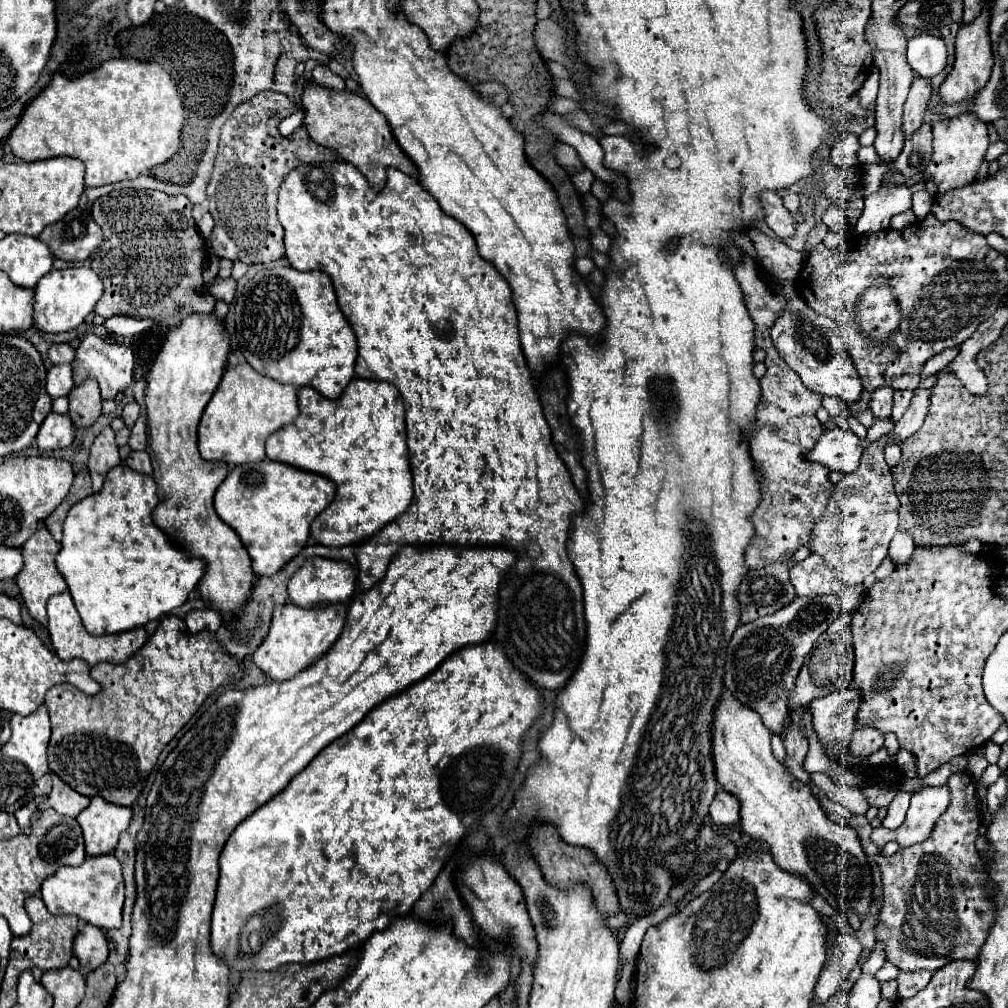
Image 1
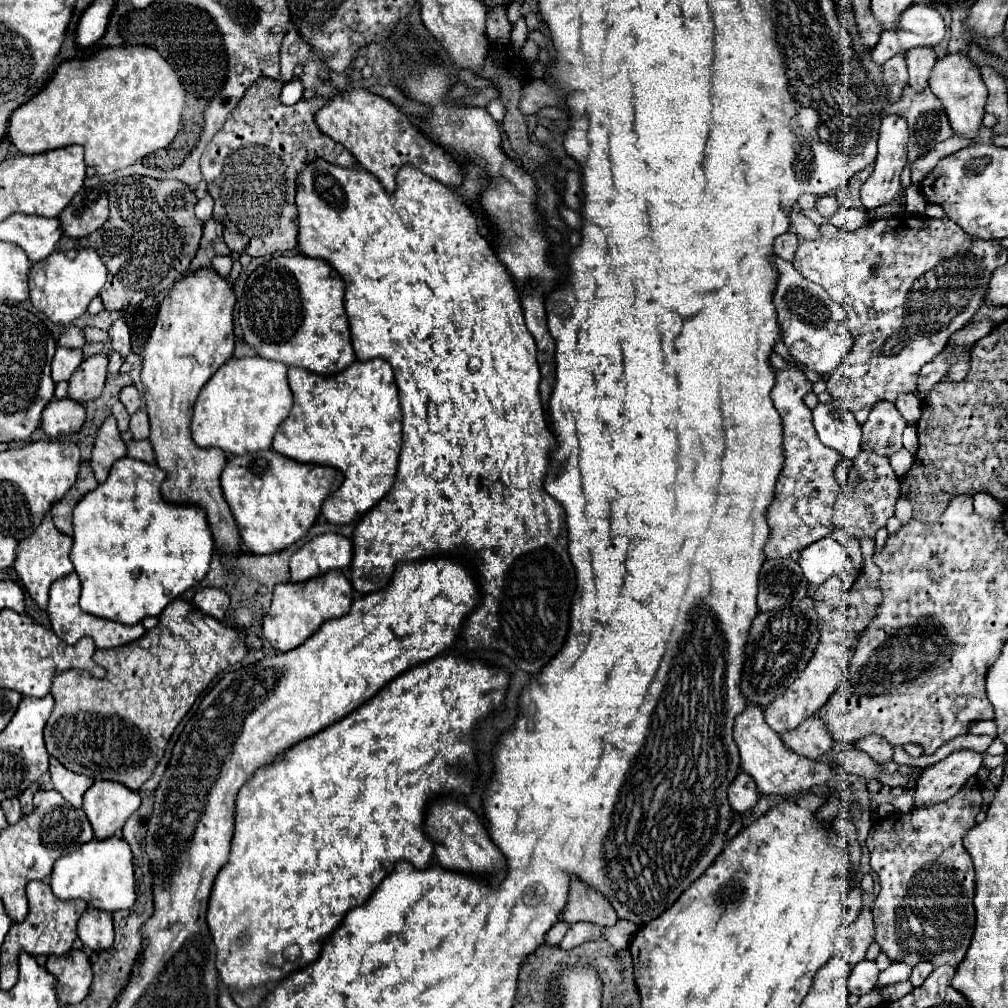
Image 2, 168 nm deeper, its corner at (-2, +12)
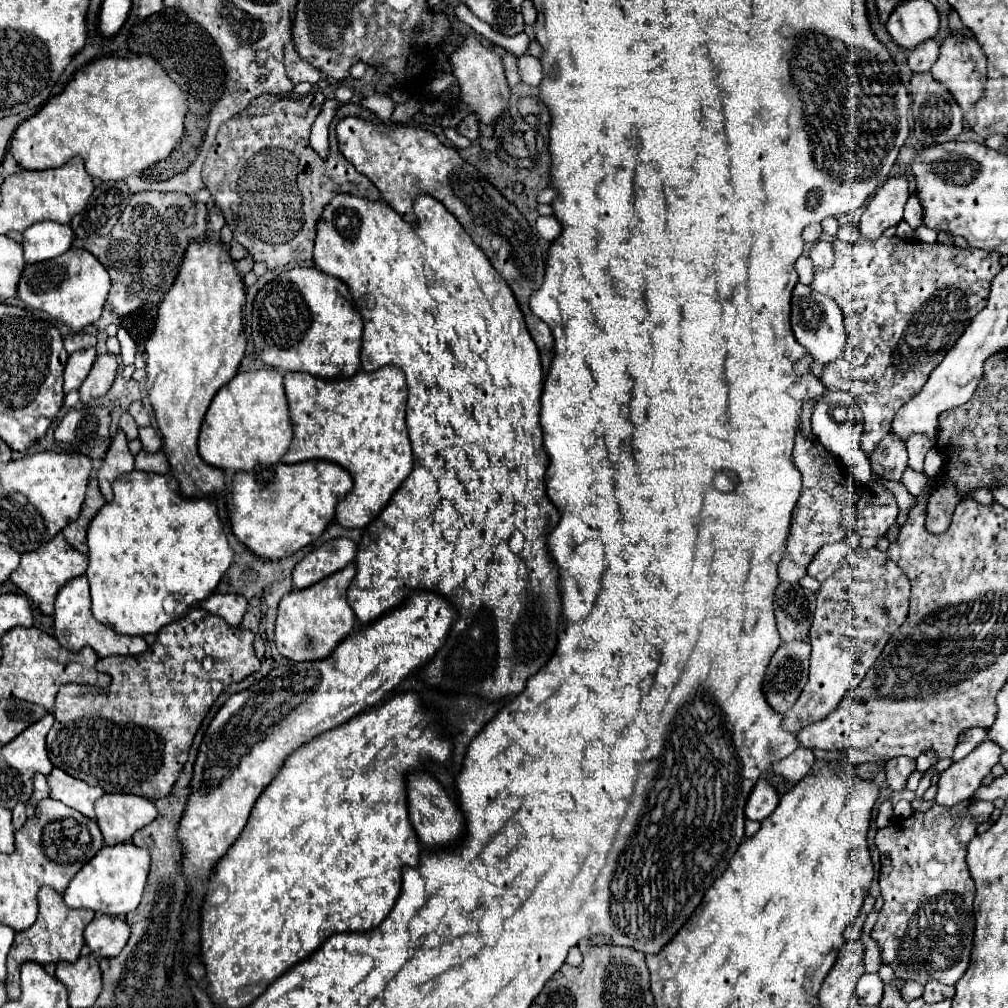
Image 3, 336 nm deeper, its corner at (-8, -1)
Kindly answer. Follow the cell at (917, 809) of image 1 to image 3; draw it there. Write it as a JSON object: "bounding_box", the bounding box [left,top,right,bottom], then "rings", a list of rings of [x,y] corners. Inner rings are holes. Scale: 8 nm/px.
{"bounding_box":[934,739,1002,805],"rings":[[[984,739],[982,745],[978,745],[970,755],[940,773],[938,793],[934,801],[940,805],[956,805],[958,801],[970,799],[982,785],[982,779],[1000,761],[1000,755],[1002,749],[998,749],[994,741]]]}

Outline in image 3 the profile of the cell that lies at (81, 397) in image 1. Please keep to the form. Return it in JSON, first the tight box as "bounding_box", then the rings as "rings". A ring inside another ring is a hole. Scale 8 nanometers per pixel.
{"bounding_box":[80,353,116,401],"rings":[[[112,353],[106,355],[98,355],[94,361],[92,371],[88,373],[88,377],[84,379],[84,383],[80,385],[80,401],[90,401],[96,397],[102,397],[114,383],[116,377],[116,357]]]}

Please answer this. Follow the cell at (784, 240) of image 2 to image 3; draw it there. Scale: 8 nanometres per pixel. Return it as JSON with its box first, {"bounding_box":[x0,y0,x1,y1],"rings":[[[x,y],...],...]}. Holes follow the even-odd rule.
{"bounding_box":[796,257,814,285],"rings":[[[798,257],[796,261],[796,271],[798,271],[798,277],[800,277],[800,283],[802,285],[810,285],[812,279],[814,279],[814,265],[810,261],[810,257]]]}

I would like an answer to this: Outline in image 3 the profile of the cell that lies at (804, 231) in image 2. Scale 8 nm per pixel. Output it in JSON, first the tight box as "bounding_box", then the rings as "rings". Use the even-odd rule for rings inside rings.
{"bounding_box":[810,241,834,269],"rings":[[[816,241],[810,249],[810,259],[814,261],[816,267],[826,269],[834,263],[834,255],[832,255],[832,243],[828,241]]]}

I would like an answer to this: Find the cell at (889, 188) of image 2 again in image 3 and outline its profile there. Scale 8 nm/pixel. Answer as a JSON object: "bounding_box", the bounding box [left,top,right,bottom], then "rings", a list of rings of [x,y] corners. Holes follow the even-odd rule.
{"bounding_box":[858,175,910,239],"rings":[[[898,175],[894,179],[888,179],[876,195],[872,195],[866,211],[860,217],[858,229],[864,239],[878,239],[888,227],[894,227],[902,221],[904,205],[910,197],[908,179],[904,175]]]}

